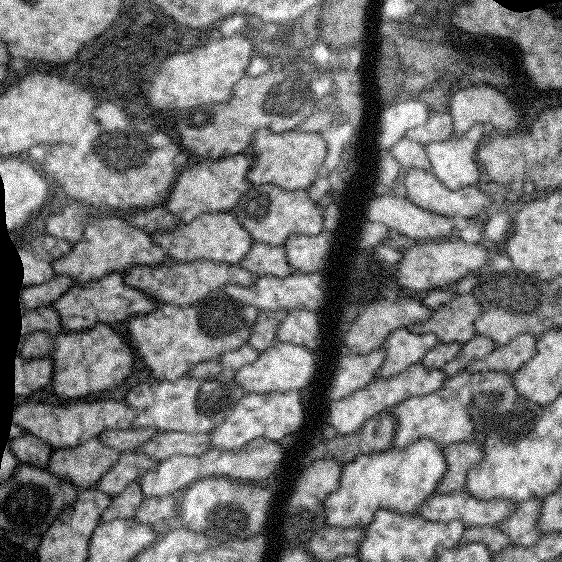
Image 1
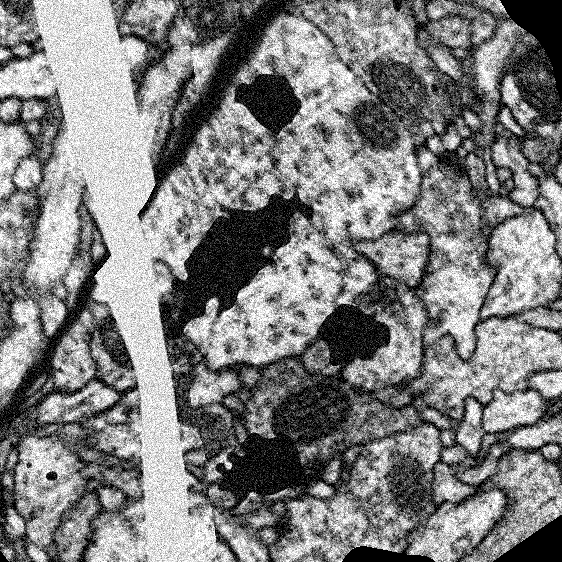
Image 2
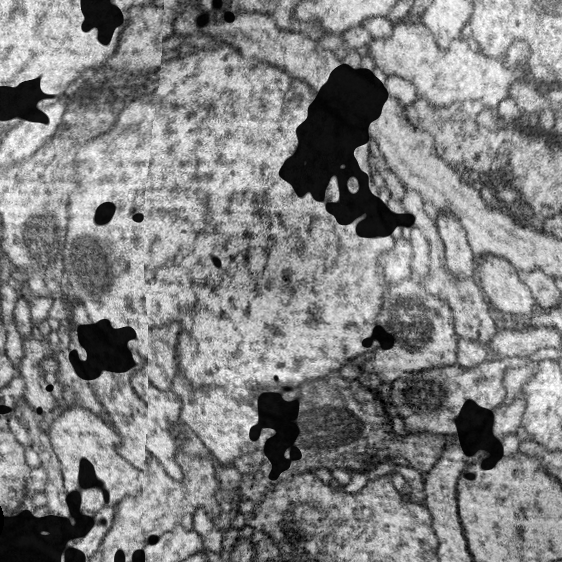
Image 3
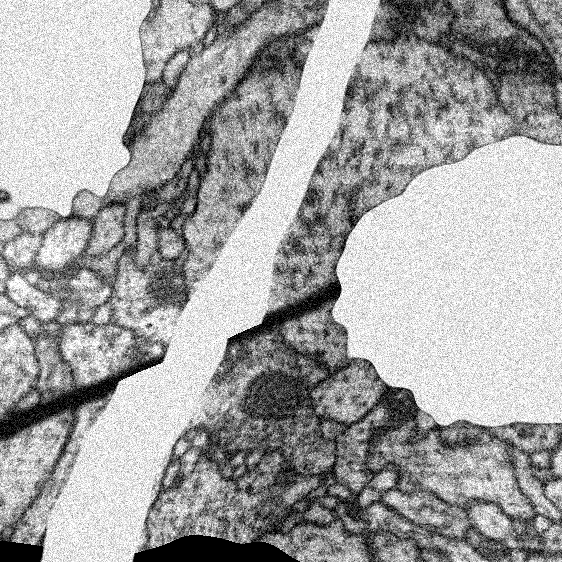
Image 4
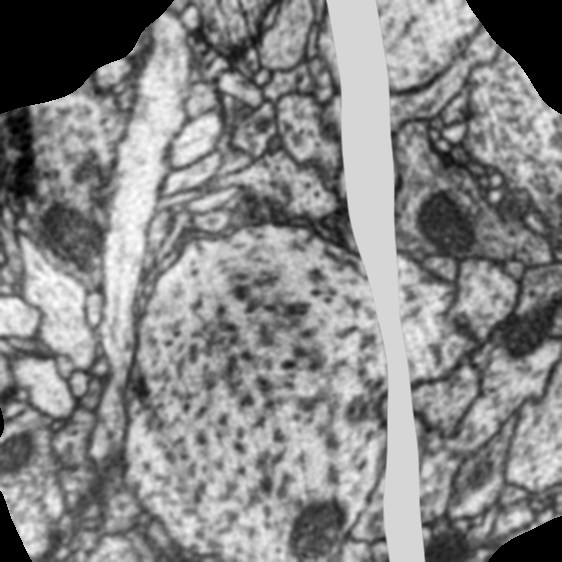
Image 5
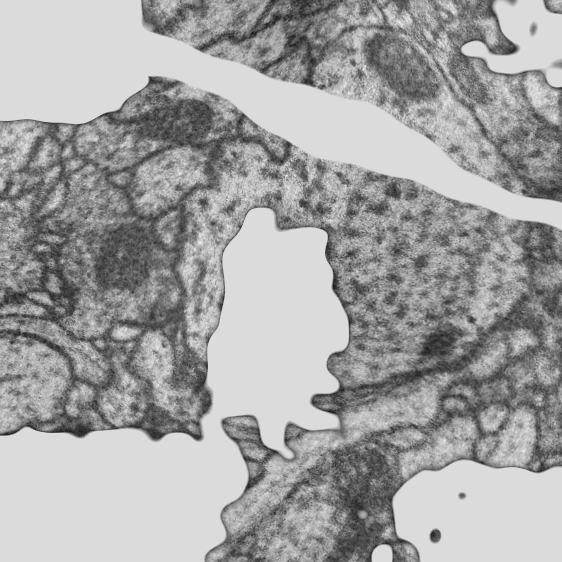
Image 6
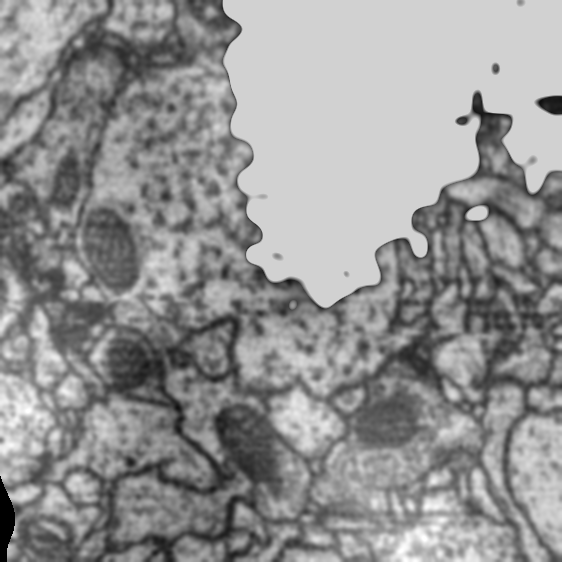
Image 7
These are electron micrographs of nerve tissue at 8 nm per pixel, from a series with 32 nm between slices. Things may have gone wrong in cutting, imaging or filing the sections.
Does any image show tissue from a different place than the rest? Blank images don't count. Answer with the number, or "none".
1

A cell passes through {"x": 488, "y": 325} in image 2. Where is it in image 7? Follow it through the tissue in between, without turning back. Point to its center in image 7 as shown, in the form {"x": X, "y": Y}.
{"x": 144, "y": 505}

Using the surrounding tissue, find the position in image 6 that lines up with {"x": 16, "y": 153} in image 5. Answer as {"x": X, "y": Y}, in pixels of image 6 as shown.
{"x": 344, "y": 561}

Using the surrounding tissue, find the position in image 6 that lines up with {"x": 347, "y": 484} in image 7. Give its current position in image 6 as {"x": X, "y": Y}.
{"x": 80, "y": 203}

